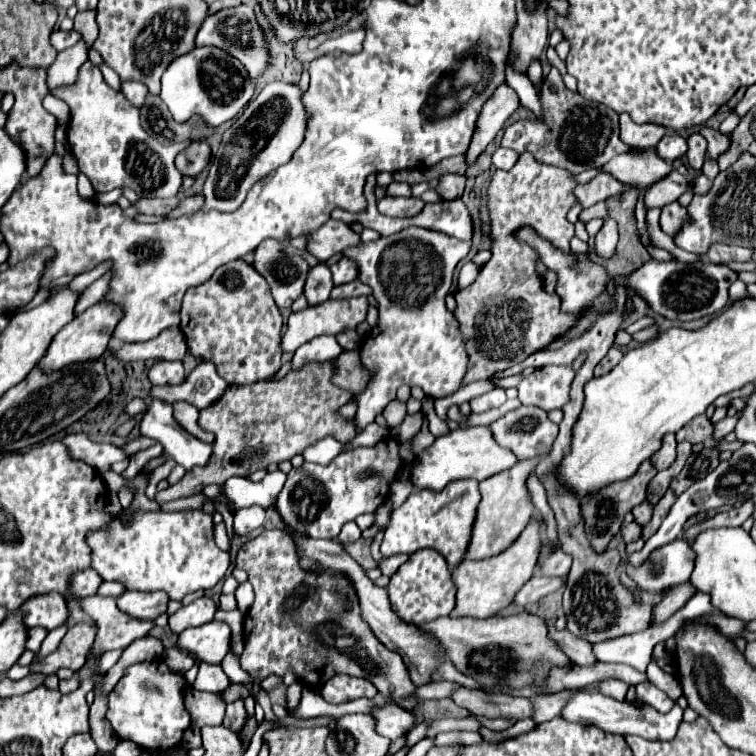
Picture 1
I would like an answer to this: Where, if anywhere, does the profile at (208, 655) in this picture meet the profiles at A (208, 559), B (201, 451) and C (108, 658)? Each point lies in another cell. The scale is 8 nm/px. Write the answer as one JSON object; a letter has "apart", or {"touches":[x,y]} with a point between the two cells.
{"A":"apart","B":"apart","C":"apart"}

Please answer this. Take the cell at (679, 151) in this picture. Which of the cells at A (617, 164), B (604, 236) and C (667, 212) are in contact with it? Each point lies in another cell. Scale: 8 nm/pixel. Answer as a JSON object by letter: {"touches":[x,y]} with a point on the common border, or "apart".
{"A":{"touches":[660,156]},"B":"apart","C":"apart"}

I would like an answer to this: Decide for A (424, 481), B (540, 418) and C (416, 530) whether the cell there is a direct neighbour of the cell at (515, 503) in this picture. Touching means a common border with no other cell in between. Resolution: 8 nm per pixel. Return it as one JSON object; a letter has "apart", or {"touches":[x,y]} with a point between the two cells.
{"A":{"touches":[500,472]},"B":{"touches":[528,459]},"C":{"touches":[474,520]}}

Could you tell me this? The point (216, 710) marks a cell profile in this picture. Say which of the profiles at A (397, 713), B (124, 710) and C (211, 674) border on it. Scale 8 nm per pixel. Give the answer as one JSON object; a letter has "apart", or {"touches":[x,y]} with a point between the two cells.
{"A":"apart","B":{"touches":[185,705]},"C":{"touches":[204,691]}}

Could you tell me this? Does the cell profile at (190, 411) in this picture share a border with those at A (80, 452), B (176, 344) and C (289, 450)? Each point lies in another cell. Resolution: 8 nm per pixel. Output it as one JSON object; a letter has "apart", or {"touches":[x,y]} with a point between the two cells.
{"A":"apart","B":"apart","C":{"touches":[204,429]}}

